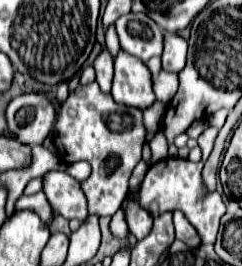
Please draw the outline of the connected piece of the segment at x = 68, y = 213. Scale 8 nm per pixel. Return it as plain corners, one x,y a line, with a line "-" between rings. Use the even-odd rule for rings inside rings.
49,171
43,177
43,191
51,207
65,219
87,219
87,197
81,183
69,177
65,171

